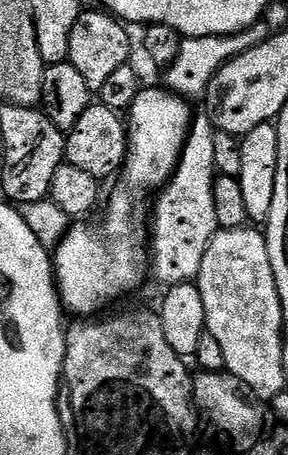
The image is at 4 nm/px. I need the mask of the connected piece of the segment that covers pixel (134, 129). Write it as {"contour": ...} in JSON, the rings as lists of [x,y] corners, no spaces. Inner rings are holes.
{"contour":[[[145,87],[127,113],[128,157],[122,169],[124,184],[113,190],[100,225],[95,228],[88,224],[92,222],[73,223],[54,249],[56,290],[60,293],[61,305],[76,318],[92,318],[103,313],[107,304],[134,291],[143,282],[144,275],[149,275],[144,188],[160,190],[172,179],[194,119],[185,97],[161,88]]]}

